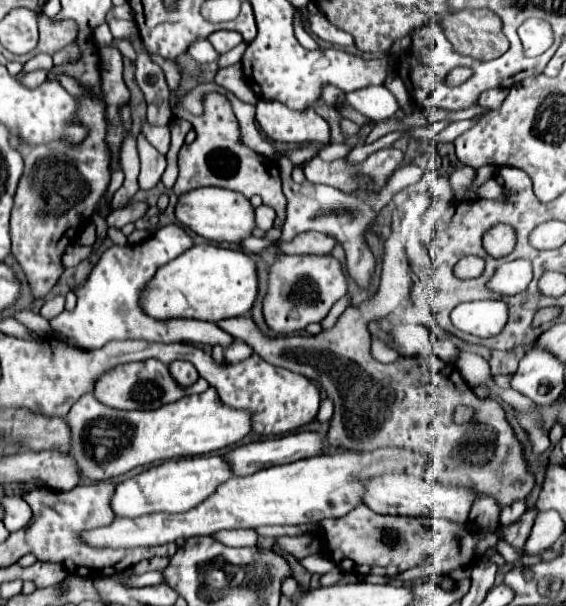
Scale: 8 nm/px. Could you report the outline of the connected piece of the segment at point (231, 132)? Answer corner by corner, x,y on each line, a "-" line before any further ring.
110,20
108,26
110,26
110,30
112,30
112,34
114,34
116,40
126,40
126,42
132,42
132,44
138,42
140,52
146,54
148,58
152,58
152,62
156,62
164,70
166,84
170,88
170,106
172,106
174,116
188,120
194,126
196,134
198,134
192,144
184,144
180,148
180,152
178,152
178,168
180,168
180,174
178,174
178,180
176,180
172,192
176,196
182,196
182,194
186,194
190,190
196,190
196,188
216,186
216,188
226,188
226,190
240,192
246,198
252,198
254,194
258,194
258,196
262,196
264,204
268,204
268,206
272,206
276,210
274,228
282,228
284,226
284,220
286,220
286,196
282,192
282,178
280,178
278,162
256,154
252,148
248,148
242,142
240,124
238,124
234,112
230,110
230,104
226,102
226,98
220,96
220,94
208,94
206,96
206,104
204,104
206,106
204,114
202,116
194,116
192,112
188,112
180,104
182,94
178,94
178,86
180,86
180,80
182,78
180,78
180,72
178,72
176,64
172,60
166,60
166,58
158,56
158,54
150,54
144,48
134,20

